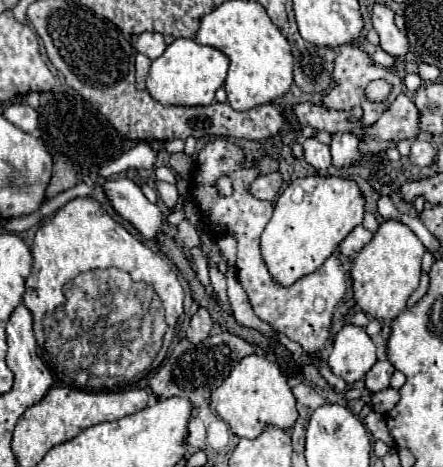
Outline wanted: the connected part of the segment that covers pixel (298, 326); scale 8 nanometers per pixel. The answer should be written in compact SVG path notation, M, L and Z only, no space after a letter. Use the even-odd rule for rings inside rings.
M222 138L206 144L196 160L198 170L194 172L192 196L196 198L196 204L204 212L204 220L214 230L214 234L224 234L228 230L234 232L238 240L238 256L236 256L238 280L244 286L256 316L272 324L278 332L282 332L290 340L298 342L306 352L326 352L332 344L334 310L346 296L348 276L344 274L340 260L336 256L330 256L314 274L300 278L290 288L282 288L270 278L266 264L262 262L260 256L260 234L268 224L274 208L270 202L262 202L248 194L250 182L258 176L258 172L256 168L240 168L242 158L244 152ZM222 174L230 174L234 178L234 192L228 198L222 198L216 192L216 178L220 178Z

